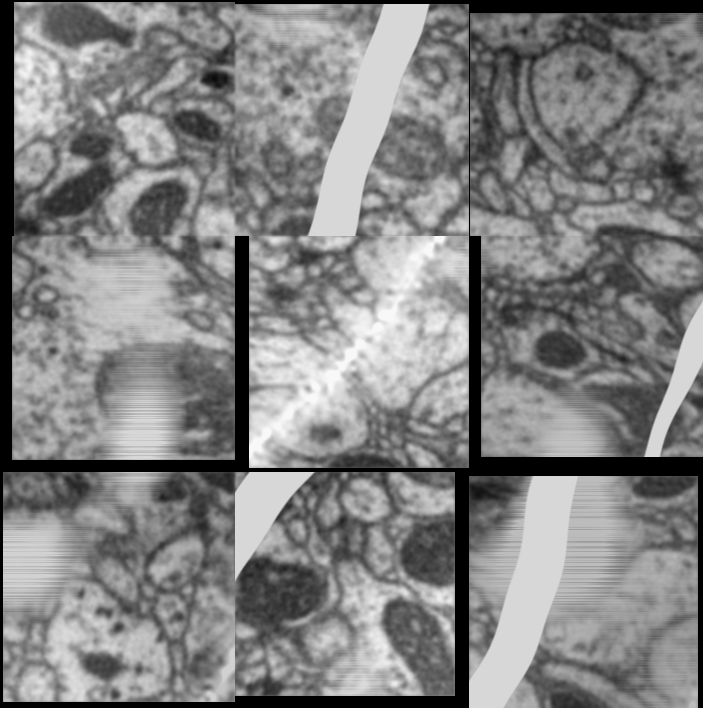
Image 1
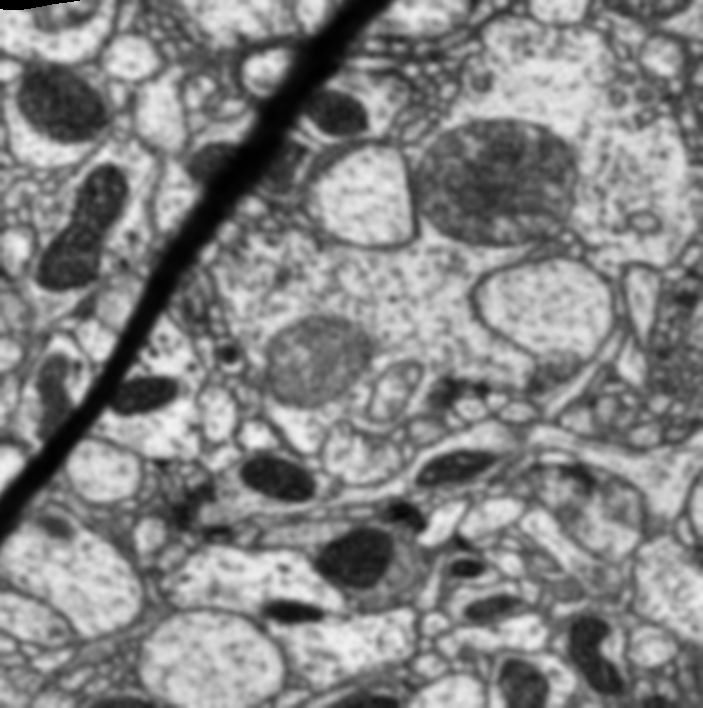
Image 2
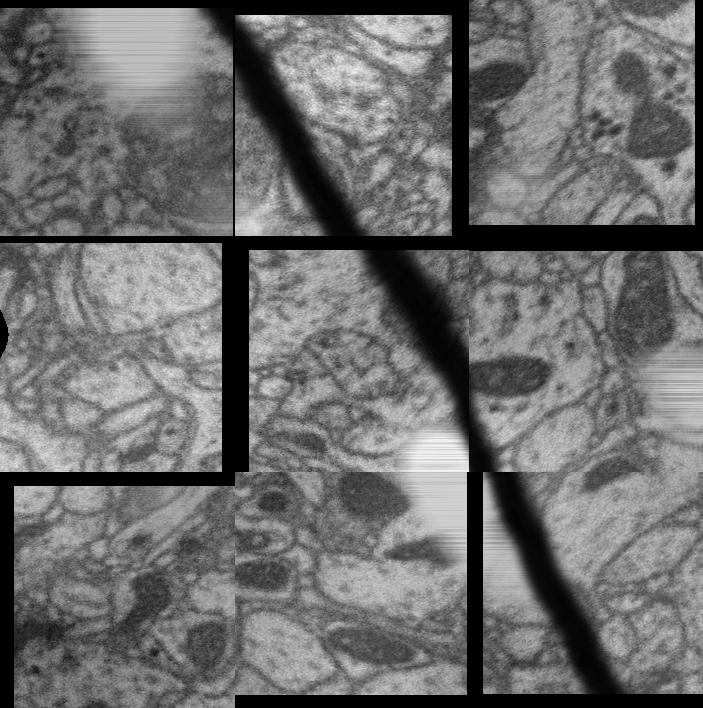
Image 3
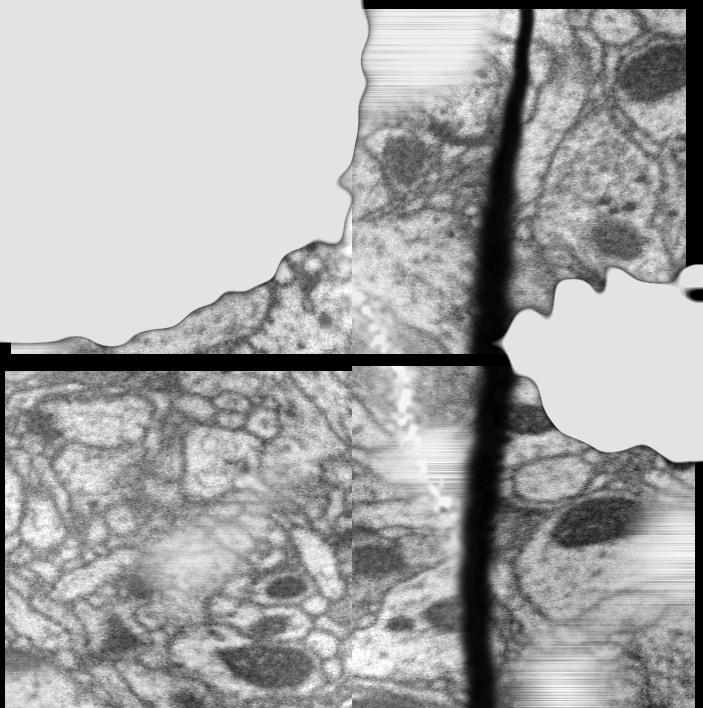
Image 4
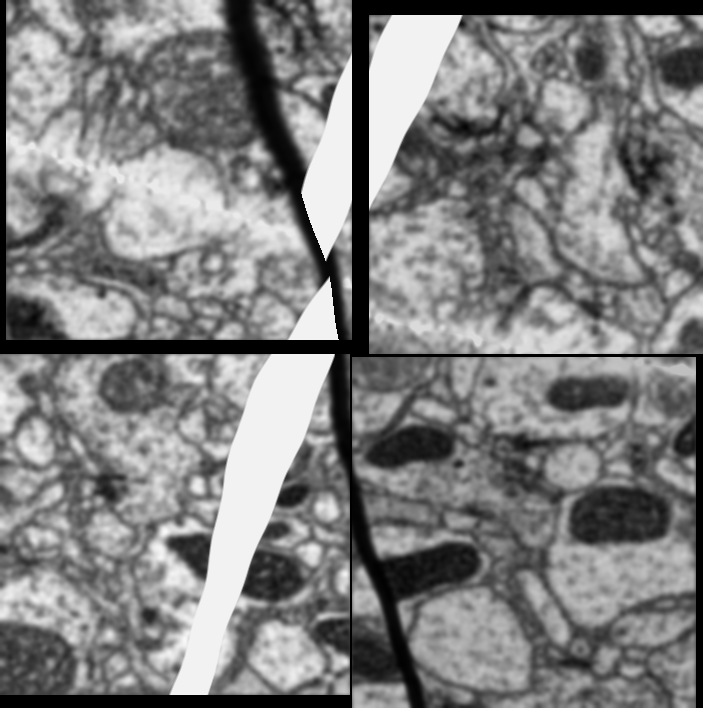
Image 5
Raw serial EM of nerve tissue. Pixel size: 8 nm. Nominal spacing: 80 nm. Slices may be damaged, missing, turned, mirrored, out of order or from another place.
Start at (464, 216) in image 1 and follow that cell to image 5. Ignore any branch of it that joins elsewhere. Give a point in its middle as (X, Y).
(433, 410)

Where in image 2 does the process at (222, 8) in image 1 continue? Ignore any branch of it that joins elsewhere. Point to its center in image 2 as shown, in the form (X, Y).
(438, 527)

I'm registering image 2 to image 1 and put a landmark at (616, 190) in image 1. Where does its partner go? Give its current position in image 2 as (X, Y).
(507, 406)

